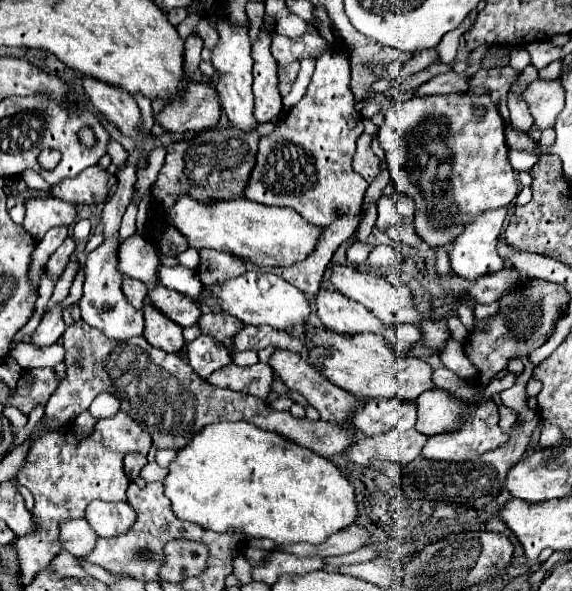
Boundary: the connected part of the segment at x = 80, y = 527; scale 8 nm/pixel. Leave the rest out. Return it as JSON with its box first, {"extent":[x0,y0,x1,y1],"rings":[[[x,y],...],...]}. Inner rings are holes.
{"extent":[60,519,96,557],"rings":[[[70,519],[60,523],[60,543],[62,549],[74,557],[84,557],[96,545],[96,533],[90,529],[86,519]]]}

